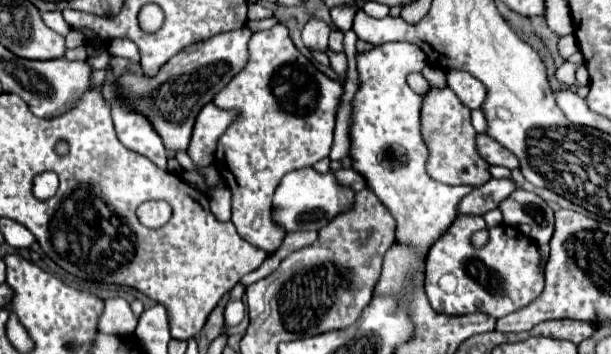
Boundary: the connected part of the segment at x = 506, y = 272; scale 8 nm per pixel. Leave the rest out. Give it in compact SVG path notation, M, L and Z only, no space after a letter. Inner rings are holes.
M460 214L450 230L432 246L426 260L426 296L430 306L448 316L464 316L482 312L494 318L518 312L536 300L544 290L544 270L540 268L540 252L530 238L526 238L514 226L490 228L490 242L476 250L470 244L470 236L476 230L484 230L482 216Z

